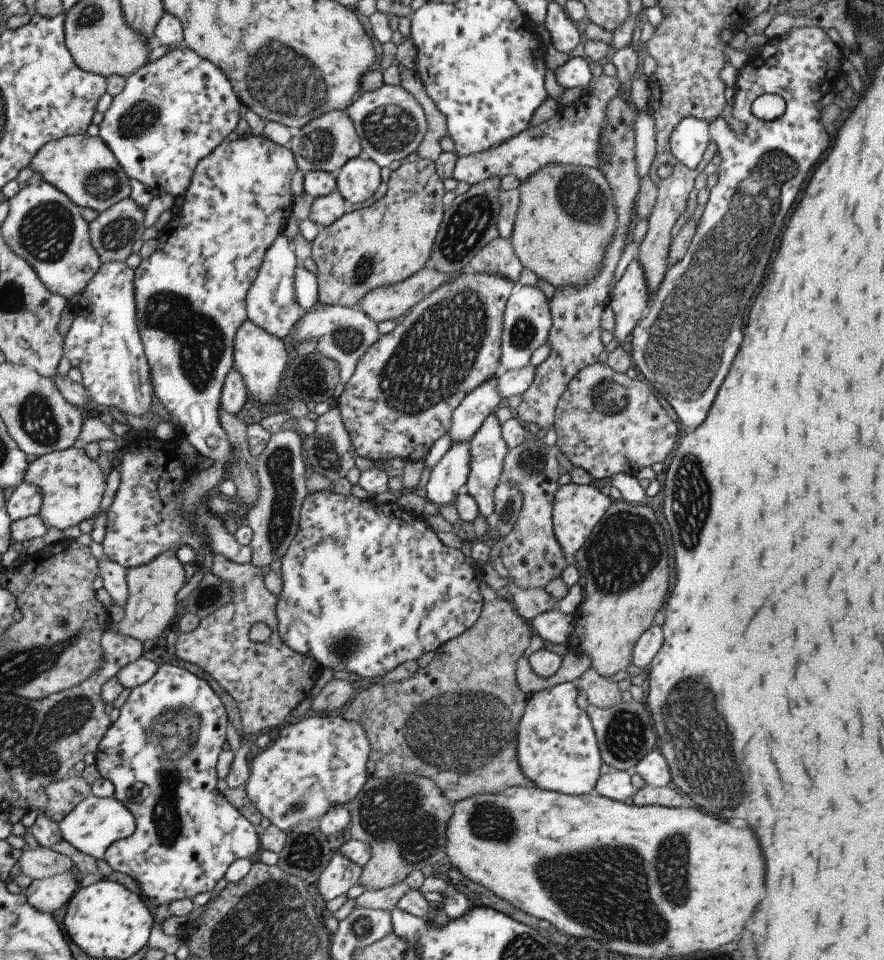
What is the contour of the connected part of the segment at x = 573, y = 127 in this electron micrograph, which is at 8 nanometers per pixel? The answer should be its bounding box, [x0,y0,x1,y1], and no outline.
[451,74,620,185]

